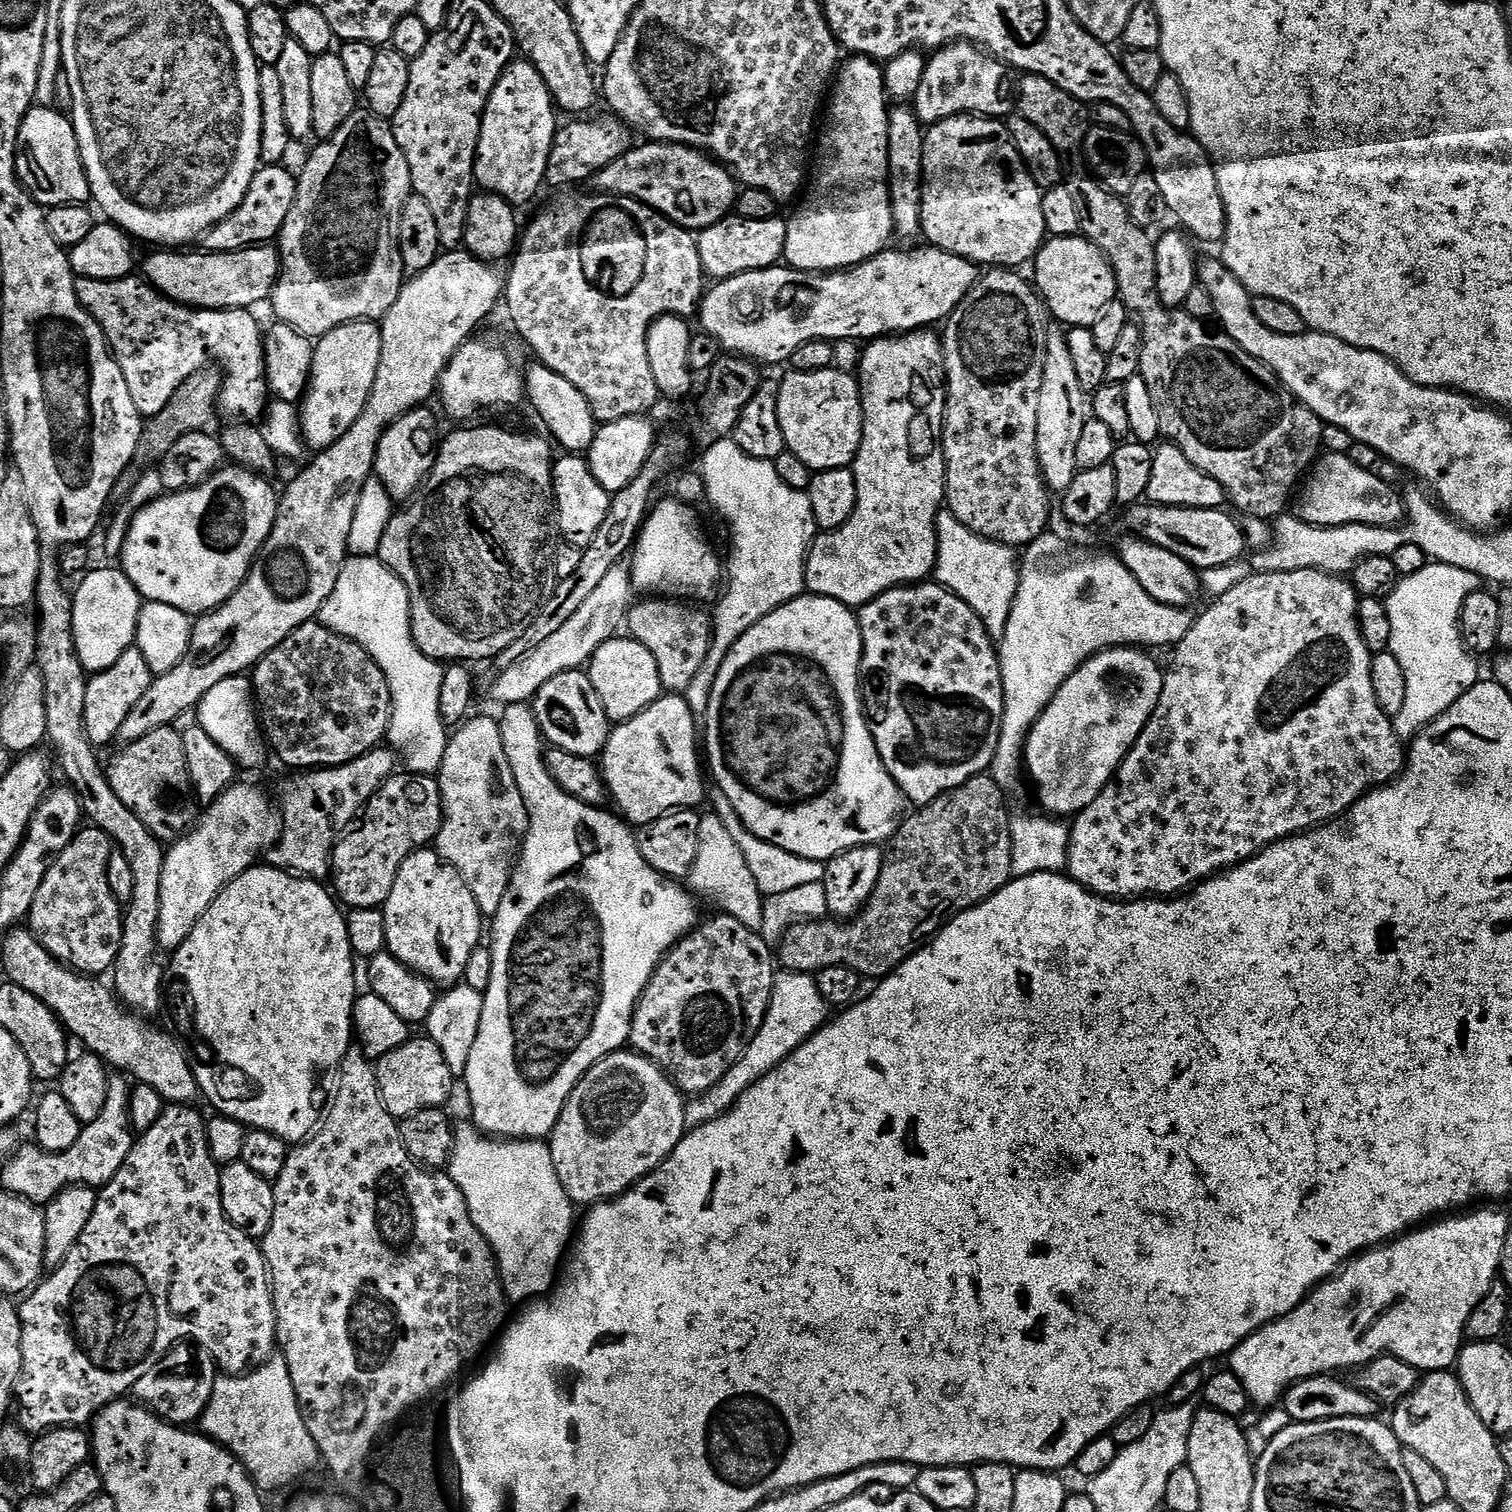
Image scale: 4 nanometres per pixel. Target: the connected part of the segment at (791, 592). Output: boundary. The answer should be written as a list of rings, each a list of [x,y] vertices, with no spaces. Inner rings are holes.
[[[730,438],[712,441],[700,460],[698,473],[704,482],[707,502],[716,507],[717,514],[730,528],[732,550],[724,566],[726,588],[723,587],[715,605],[712,648],[702,670],[688,688],[691,697],[711,694],[716,671],[724,664],[724,655],[733,651],[745,630],[803,593],[804,563],[818,535],[807,491],[786,486],[786,482],[778,478],[773,461],[746,454]]]

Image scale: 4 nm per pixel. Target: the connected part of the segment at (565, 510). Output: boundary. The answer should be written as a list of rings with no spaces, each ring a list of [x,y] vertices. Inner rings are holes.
[[[564,454],[552,465],[552,495],[554,497],[554,520],[560,523],[565,541],[577,549],[585,549],[599,528],[606,522],[611,508],[612,496],[594,478],[587,459],[580,454]]]

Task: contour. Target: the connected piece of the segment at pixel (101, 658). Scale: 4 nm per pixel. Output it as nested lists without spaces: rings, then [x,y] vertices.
[[[93,567],[81,585],[74,589],[72,596],[72,633],[74,646],[85,673],[105,672],[127,648],[136,642],[138,614],[142,607],[140,591],[130,582],[119,567]]]

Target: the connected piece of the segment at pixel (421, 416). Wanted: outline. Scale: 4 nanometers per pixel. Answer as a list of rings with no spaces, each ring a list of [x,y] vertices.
[[[421,406],[413,408],[405,416],[398,417],[384,431],[376,446],[374,476],[392,495],[393,501],[411,501],[432,471],[432,464],[438,451],[438,436],[436,440],[436,416],[430,409],[431,407]]]

